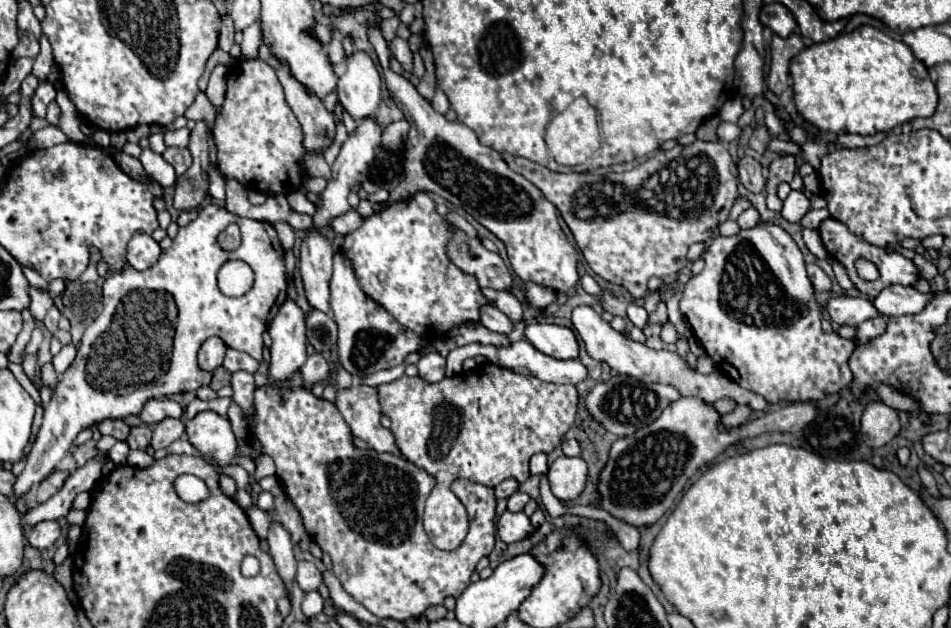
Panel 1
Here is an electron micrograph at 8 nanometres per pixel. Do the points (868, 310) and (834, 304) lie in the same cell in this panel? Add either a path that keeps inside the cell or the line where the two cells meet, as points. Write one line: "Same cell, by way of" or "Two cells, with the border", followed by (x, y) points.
Same cell, by way of (851, 308)

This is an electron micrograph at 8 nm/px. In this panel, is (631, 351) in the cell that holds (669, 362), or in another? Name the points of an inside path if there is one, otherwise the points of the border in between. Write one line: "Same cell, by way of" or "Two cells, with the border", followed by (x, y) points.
Same cell, by way of (651, 357)

